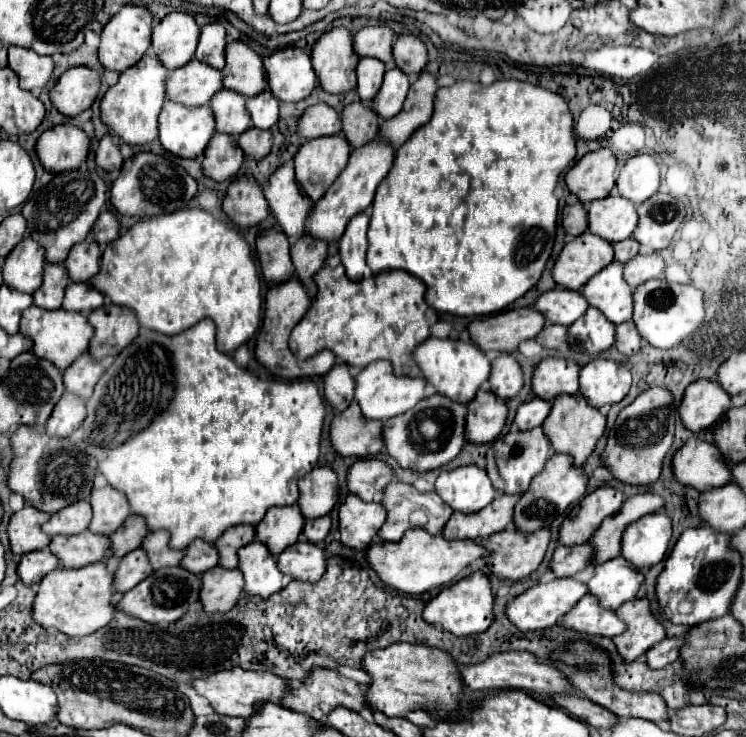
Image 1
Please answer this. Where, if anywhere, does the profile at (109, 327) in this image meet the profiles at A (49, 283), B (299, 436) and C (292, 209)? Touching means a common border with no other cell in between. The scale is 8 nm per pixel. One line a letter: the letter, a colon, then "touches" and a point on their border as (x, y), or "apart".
A: apart
B: touches (127, 345)
C: apart

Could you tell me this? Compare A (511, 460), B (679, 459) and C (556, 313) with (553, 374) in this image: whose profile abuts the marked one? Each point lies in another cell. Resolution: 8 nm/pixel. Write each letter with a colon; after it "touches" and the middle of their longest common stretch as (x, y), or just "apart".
A: apart
B: apart
C: apart

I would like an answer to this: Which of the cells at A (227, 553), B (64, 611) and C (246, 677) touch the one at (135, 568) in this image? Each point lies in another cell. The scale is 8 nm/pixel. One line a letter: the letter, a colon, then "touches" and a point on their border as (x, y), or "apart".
A: apart
B: touches (114, 581)
C: apart

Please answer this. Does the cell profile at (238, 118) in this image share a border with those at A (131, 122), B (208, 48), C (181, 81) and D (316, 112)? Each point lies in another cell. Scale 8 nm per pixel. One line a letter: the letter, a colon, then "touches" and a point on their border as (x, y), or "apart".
A: apart
B: apart
C: touches (215, 95)
D: apart

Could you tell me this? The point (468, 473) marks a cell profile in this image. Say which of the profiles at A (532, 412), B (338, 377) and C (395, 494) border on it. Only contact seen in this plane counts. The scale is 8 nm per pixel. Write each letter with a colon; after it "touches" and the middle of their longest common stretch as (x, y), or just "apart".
A: apart
B: apart
C: touches (443, 501)

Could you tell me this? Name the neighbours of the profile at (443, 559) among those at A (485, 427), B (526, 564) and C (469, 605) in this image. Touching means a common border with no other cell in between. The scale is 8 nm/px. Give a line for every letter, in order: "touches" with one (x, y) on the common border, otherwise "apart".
A: apart
B: touches (485, 548)
C: touches (450, 584)

